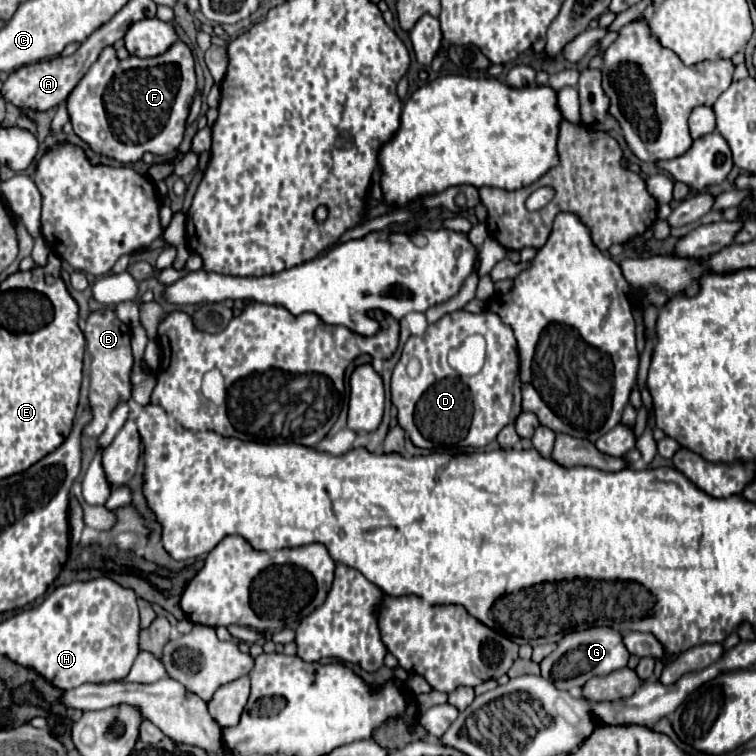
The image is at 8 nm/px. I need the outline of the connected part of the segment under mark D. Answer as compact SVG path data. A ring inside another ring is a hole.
M460 309L428 325L422 337L410 335L392 373L392 403L398 409L398 425L408 433L410 441L416 447L436 449L444 445L452 449L482 449L520 415L520 385L522 383L518 379L518 347L514 331L492 311L476 315ZM472 333L480 333L486 339L486 363L480 375L458 379L456 371L448 365L448 351ZM410 359L420 361L420 375L416 379L410 379L406 373Z

